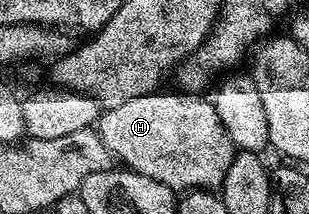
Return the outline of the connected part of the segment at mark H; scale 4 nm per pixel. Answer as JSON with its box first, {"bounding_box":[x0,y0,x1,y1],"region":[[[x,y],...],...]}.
{"bounding_box":[94,90,234,190],"region":[[[157,90],[142,98],[130,98],[130,102],[122,102],[122,106],[105,108],[101,111],[100,119],[96,121],[94,127],[102,138],[106,150],[110,150],[113,157],[129,172],[154,178],[154,182],[162,182],[174,190],[219,189],[226,178],[226,170],[230,168],[234,145],[222,126],[211,99],[183,90],[164,91]]]}

